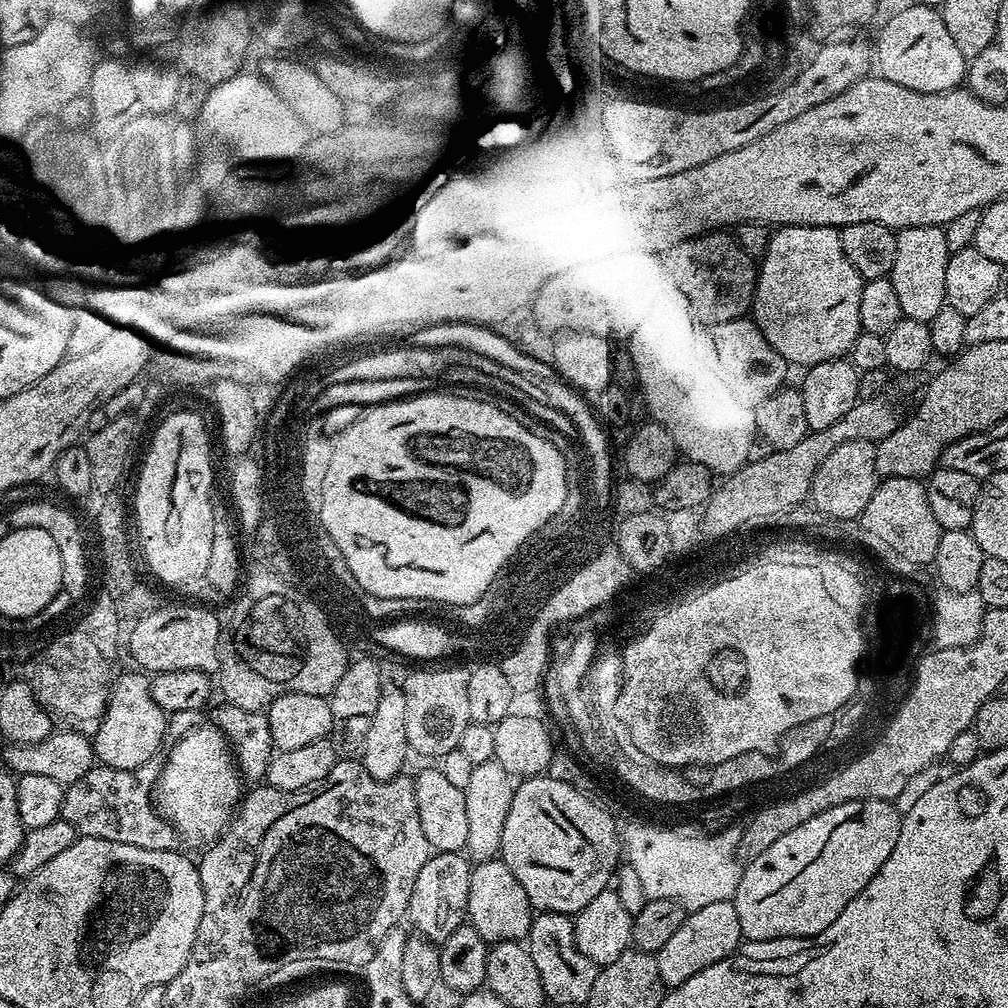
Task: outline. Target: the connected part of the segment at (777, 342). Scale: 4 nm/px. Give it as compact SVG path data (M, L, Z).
M785 224L775 229L758 264L754 319L757 326L764 331L770 346L774 346L774 350L778 350L778 354L782 354L789 365L811 366L818 362L839 360L851 353L854 342L861 334L860 311L865 283L858 270L854 270L850 258L846 258L840 229Z

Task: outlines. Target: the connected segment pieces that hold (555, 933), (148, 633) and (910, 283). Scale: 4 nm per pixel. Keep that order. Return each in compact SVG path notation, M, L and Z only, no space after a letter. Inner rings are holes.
M554 912L533 915L526 943L530 958L534 958L534 966L538 966L538 978L542 978L545 997L556 1004L587 1005L594 978L598 978L600 968L586 954L582 954L582 950L578 950L573 917Z
M172 604L169 608L164 608L164 606L158 606L146 618L142 620L135 621L131 625L132 633L127 633L126 644L128 640L128 652L132 655L132 660L137 669L143 670L148 674L155 674L158 672L169 672L170 670L196 670L198 672L205 672L207 674L216 674L220 670L220 641L222 639L222 628L220 632L220 620L211 612L208 608L191 608L188 604Z
M914 226L896 232L898 258L894 258L894 270L890 277L894 290L898 290L898 302L902 302L905 316L915 320L930 321L938 310L946 307L946 266L949 250L944 228L940 226Z

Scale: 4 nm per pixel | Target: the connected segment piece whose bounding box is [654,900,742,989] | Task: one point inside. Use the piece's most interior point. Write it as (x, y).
(706, 936)

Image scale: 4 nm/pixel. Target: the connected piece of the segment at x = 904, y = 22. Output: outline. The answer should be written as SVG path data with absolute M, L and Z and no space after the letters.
M916 2L910 9L884 22L879 30L878 68L881 68L883 79L906 86L906 90L926 94L949 92L965 83L969 61L962 50L958 50L954 38L950 38L950 30L946 30L944 17L937 9L935 12L922 2Z

